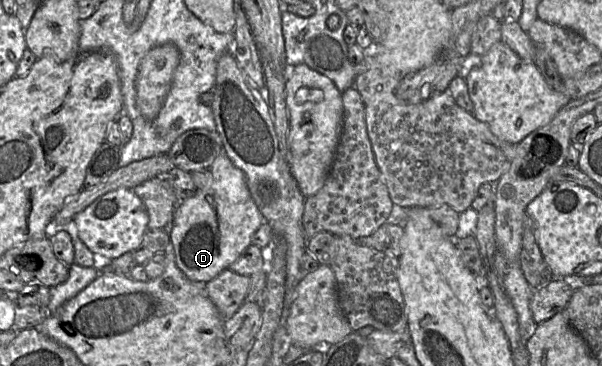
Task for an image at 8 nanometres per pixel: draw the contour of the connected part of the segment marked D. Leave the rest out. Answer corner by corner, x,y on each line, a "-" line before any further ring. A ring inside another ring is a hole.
225,151
218,155
209,170
212,173
211,186
204,190
197,189
193,197
181,202
175,211
172,225
168,227
176,265
189,280
202,283
208,283
228,269
252,244
252,236
264,223
264,218
247,187
244,173
234,166

